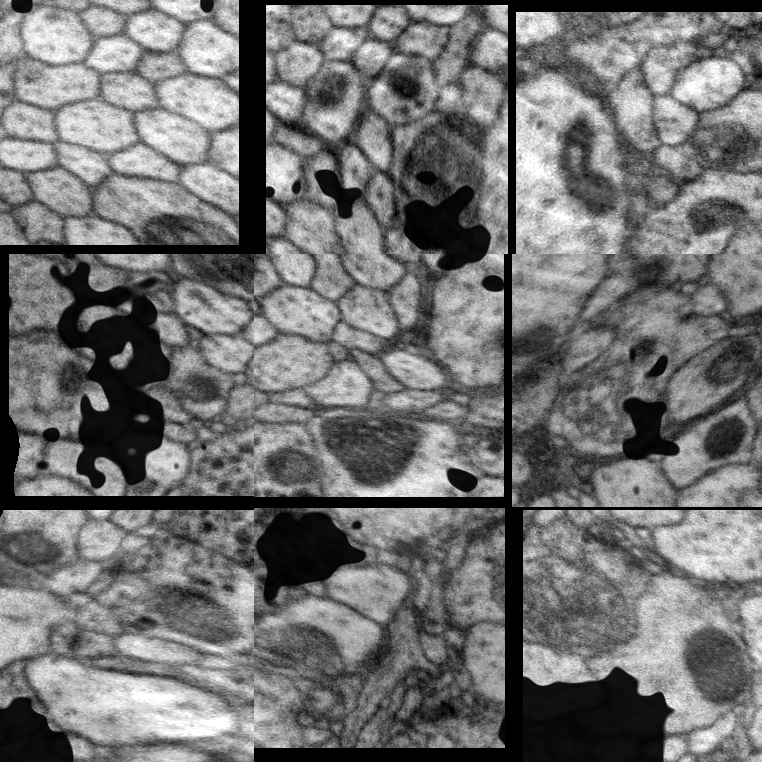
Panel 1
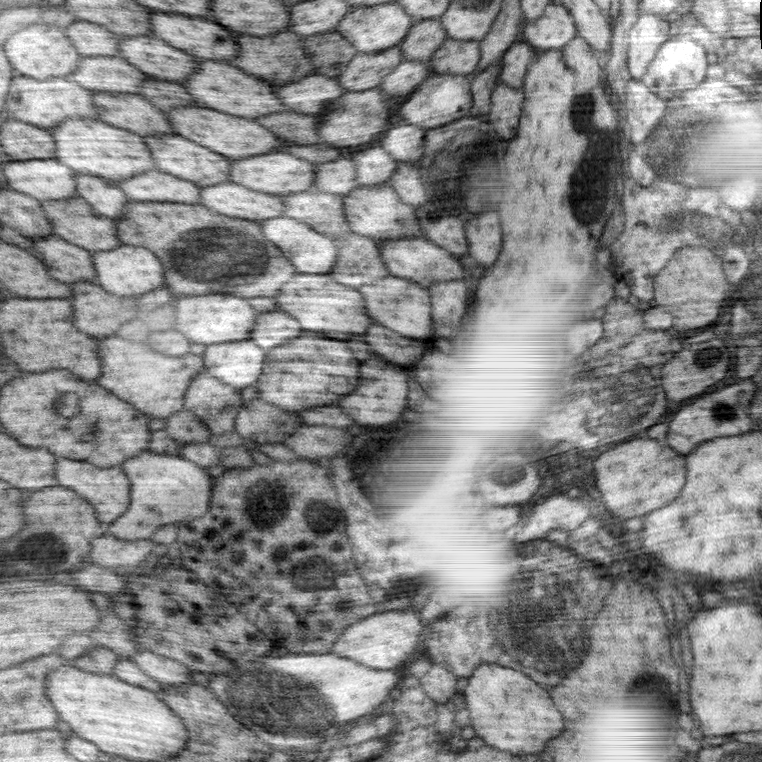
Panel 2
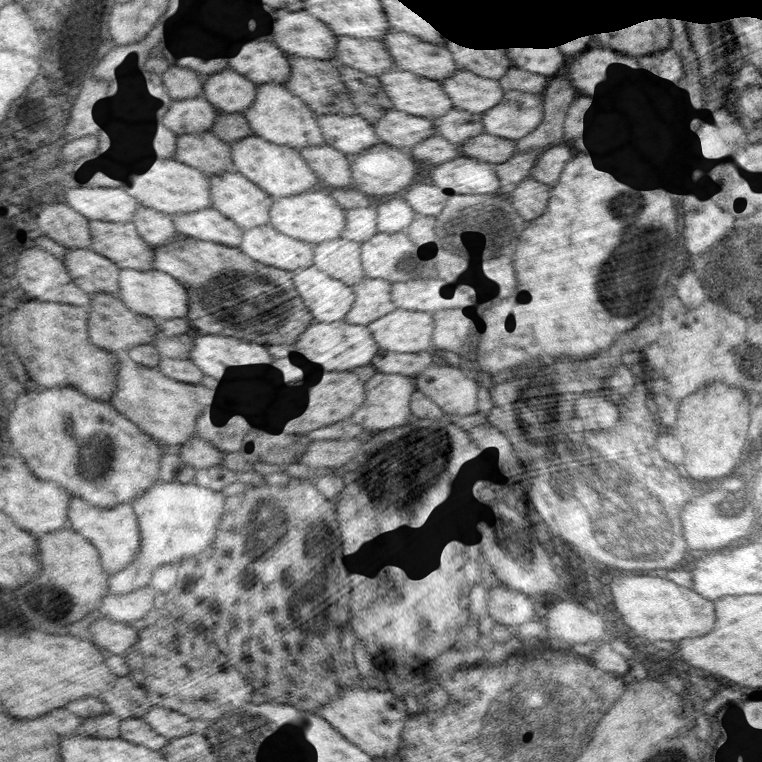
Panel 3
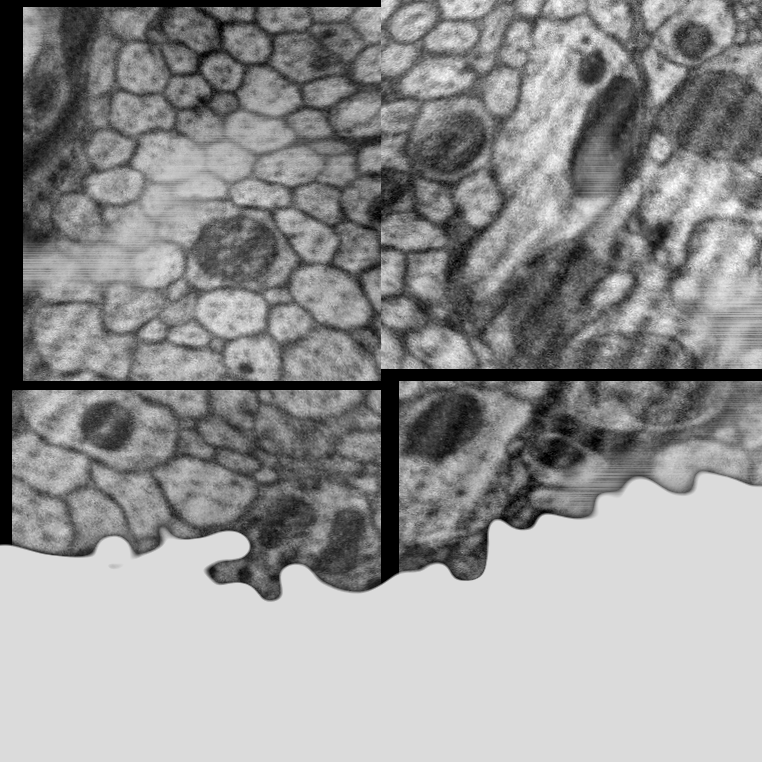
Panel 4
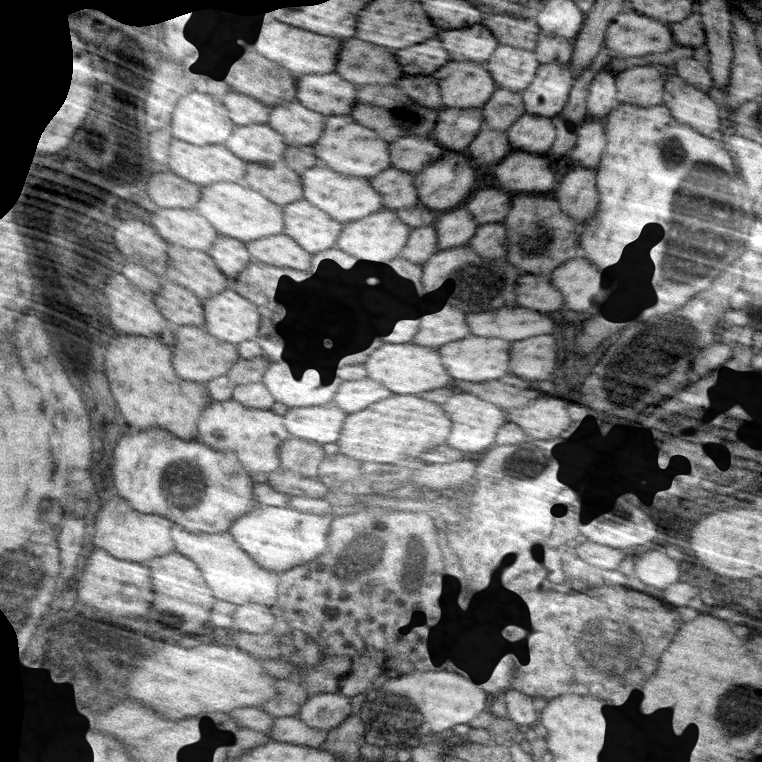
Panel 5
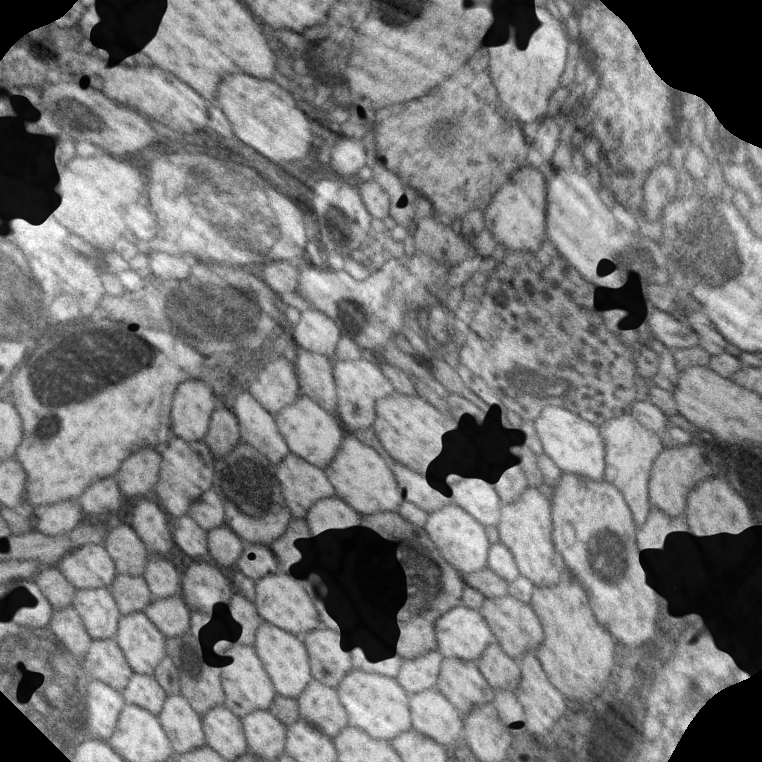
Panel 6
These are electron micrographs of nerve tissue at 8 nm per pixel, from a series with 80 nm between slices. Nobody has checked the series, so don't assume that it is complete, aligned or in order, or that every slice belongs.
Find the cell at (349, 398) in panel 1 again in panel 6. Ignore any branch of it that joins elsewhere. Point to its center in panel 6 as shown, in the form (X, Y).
(357, 384)

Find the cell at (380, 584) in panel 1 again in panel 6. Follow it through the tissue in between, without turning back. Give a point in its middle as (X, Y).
(516, 210)

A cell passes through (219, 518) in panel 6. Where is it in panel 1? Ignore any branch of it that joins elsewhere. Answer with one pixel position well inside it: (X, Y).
(383, 198)

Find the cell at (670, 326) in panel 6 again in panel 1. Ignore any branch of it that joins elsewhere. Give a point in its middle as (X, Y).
(167, 652)

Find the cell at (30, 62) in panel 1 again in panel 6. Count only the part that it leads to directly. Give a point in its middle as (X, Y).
(378, 761)

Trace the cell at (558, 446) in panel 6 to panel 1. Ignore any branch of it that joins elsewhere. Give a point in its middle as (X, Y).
(153, 467)

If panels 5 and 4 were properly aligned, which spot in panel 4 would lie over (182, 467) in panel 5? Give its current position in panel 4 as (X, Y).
(110, 409)

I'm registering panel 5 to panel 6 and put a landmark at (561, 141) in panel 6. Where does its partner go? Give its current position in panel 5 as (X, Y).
(512, 718)

